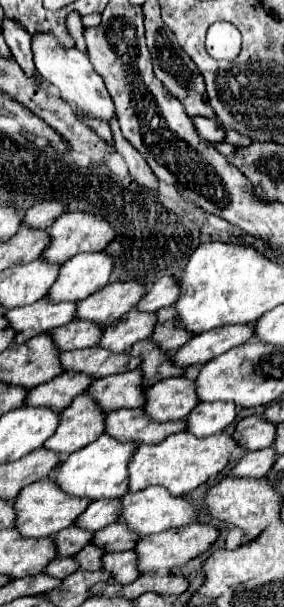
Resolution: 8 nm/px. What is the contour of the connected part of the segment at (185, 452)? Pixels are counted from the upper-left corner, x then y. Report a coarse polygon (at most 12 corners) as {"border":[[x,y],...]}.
{"border":[[171,434],[141,444],[129,490],[171,496],[217,476],[237,448],[229,434]]}

